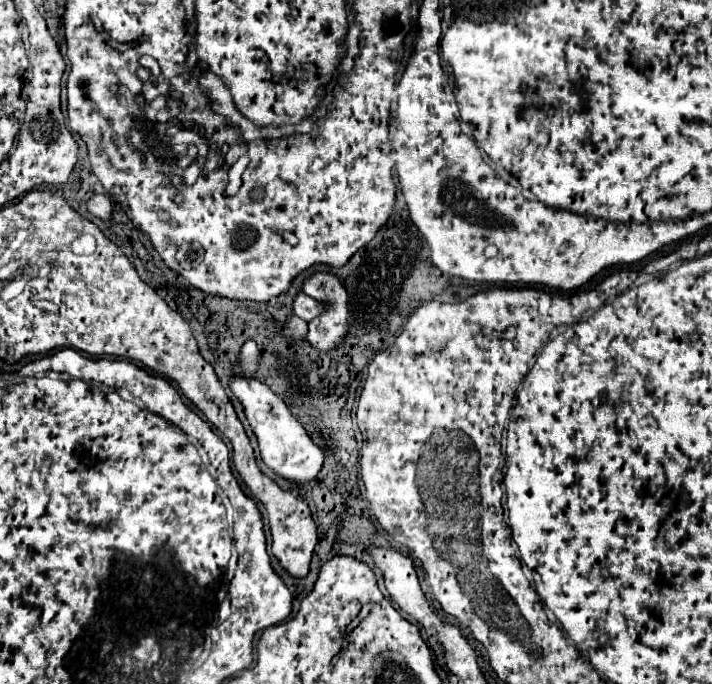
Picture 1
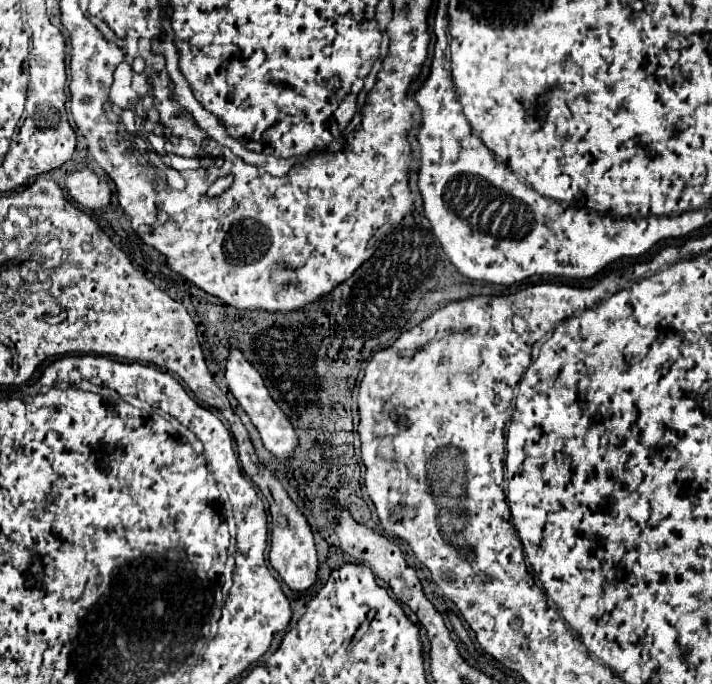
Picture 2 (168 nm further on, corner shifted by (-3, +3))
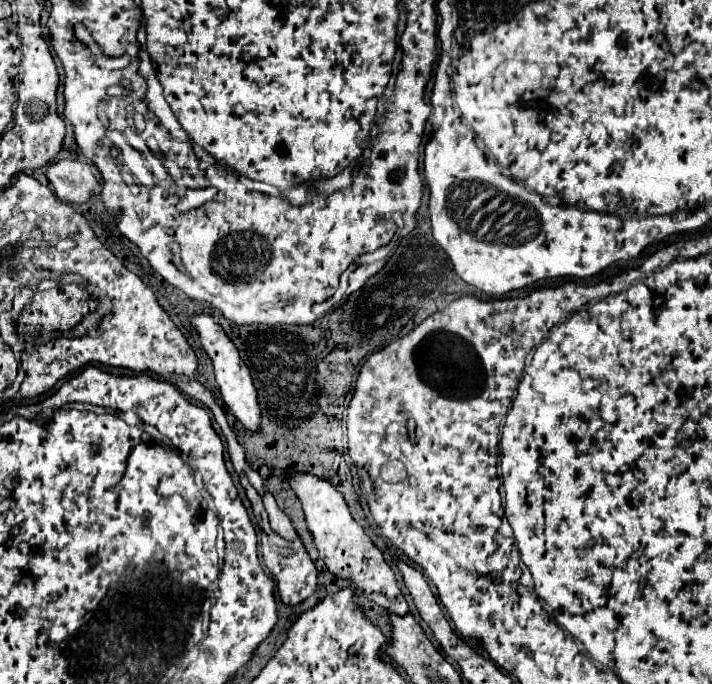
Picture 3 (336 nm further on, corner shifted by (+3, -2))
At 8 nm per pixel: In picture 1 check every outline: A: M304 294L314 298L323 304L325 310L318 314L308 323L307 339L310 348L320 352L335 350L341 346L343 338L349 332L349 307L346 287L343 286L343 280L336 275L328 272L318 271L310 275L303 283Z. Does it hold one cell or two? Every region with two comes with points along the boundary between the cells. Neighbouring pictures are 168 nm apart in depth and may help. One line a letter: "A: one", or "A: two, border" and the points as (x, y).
A: one

